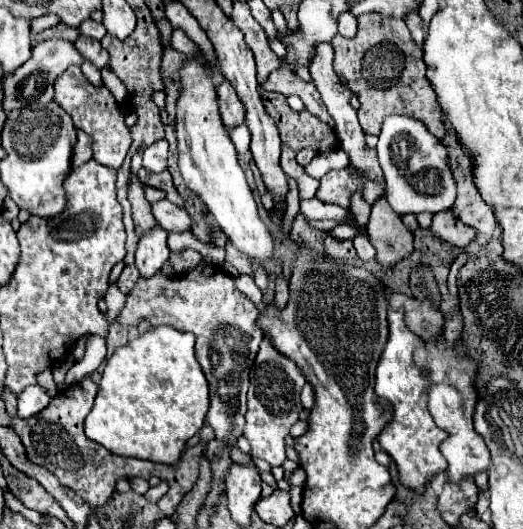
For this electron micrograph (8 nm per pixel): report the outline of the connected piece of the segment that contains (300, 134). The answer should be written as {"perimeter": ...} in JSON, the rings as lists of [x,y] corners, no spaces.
{"perimeter":[[[261,92],[261,100],[267,114],[279,126],[281,142],[291,150],[299,152],[301,148],[313,144],[315,140],[321,140],[321,152],[337,148],[335,132],[311,112],[293,112],[283,94]]]}

